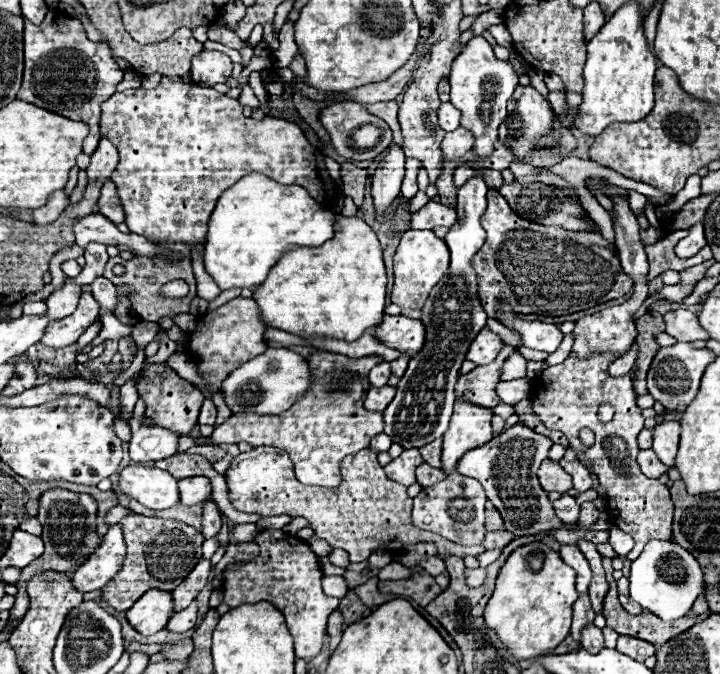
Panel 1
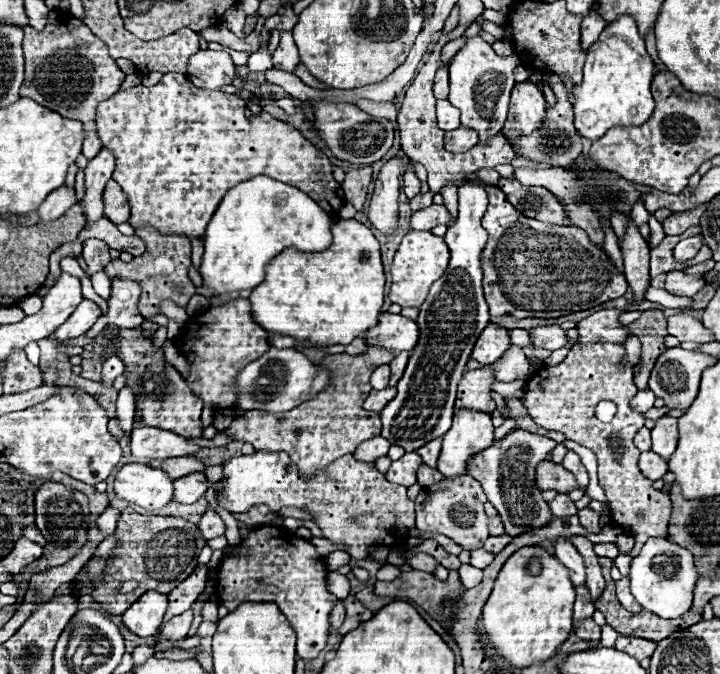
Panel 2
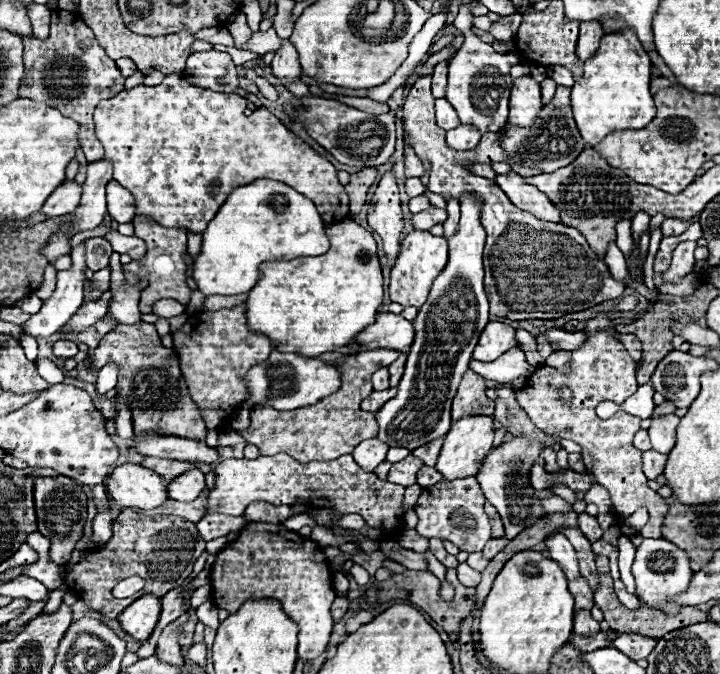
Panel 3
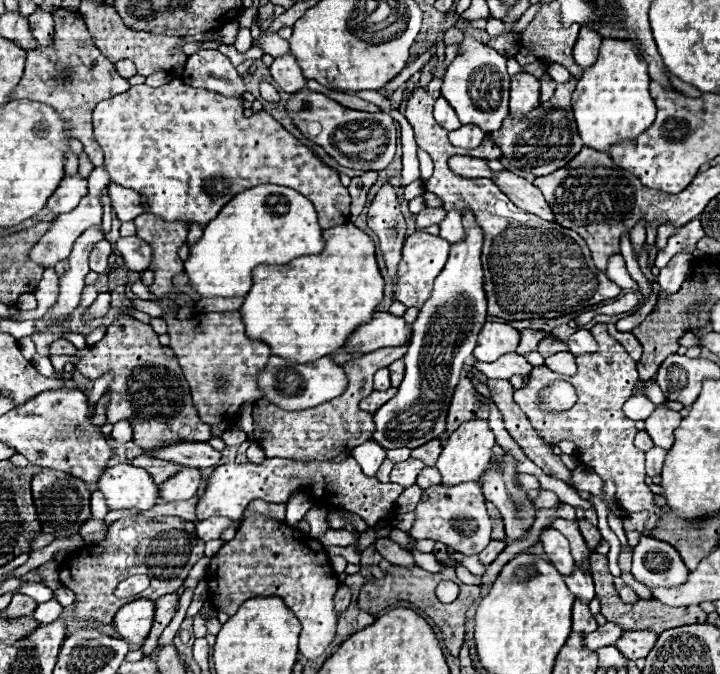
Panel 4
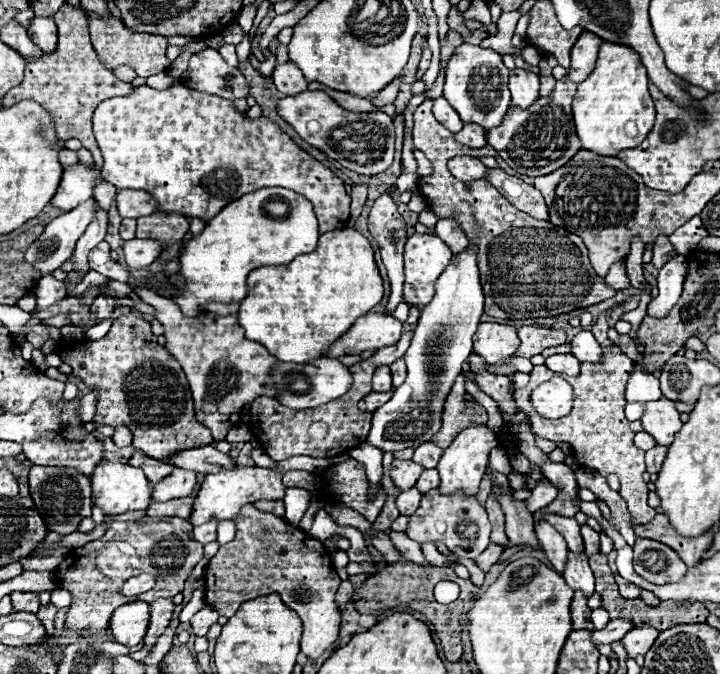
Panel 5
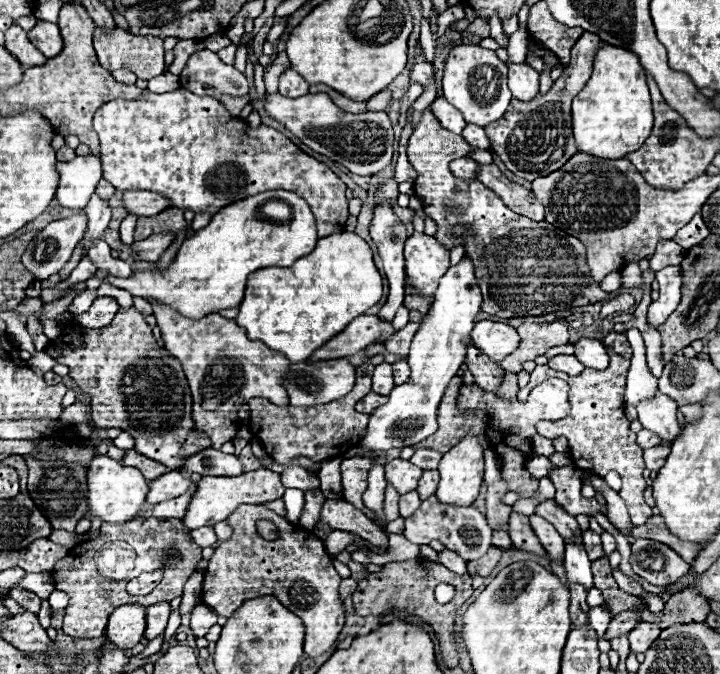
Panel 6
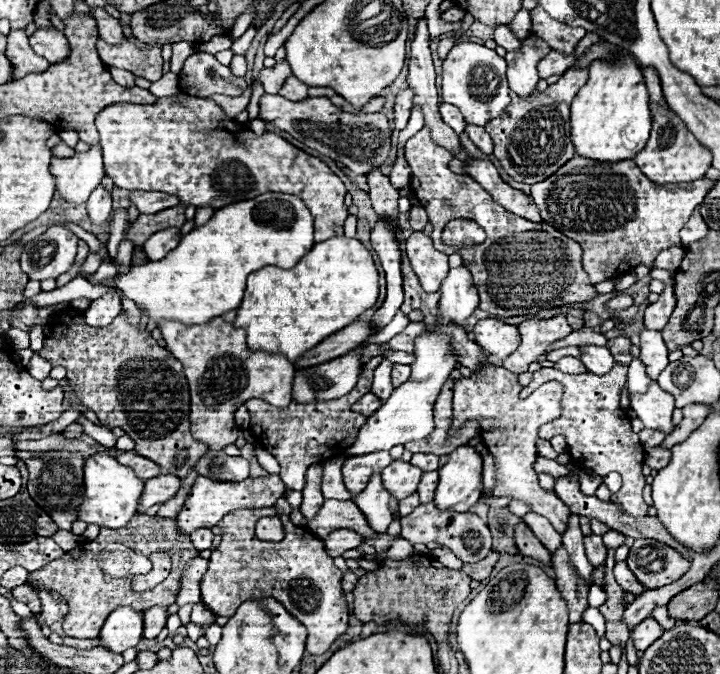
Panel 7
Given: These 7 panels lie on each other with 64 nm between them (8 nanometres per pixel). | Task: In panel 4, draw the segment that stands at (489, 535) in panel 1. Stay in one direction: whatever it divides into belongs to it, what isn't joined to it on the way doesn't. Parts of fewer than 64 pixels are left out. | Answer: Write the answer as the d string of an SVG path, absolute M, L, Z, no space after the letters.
M492 540L492 542L478 554L478 558L480 558L482 564L488 566L488 564L490 564L490 562L492 562L504 548L506 548L506 542L496 542L496 540Z

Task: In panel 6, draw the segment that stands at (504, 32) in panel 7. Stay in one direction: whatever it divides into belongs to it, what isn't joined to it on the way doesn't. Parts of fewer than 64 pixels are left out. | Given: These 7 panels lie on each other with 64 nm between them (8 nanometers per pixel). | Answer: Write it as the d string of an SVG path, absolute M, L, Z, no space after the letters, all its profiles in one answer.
M497 13L492 14L492 18L488 20L490 22L490 36L494 38L494 40L498 40L504 48L508 46L508 38L504 36L504 32L502 32L502 26L500 26L500 18Z

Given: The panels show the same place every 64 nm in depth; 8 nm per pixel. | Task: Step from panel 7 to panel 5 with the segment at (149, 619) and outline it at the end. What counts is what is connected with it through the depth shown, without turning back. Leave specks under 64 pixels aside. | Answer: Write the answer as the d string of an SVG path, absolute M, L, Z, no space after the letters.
M160 598L160 600L150 604L150 628L144 636L144 646L154 646L156 644L156 638L168 626L168 622L174 614L174 608L176 608L176 604L172 602L172 598Z

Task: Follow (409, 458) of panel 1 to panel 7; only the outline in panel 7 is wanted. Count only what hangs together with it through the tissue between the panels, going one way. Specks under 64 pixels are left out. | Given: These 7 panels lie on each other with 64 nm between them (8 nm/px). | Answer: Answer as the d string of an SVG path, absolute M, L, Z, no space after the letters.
M392 460L382 470L382 482L390 494L394 494L398 500L402 500L402 498L416 492L416 486L420 482L420 474L422 474L422 470L412 466L410 462Z

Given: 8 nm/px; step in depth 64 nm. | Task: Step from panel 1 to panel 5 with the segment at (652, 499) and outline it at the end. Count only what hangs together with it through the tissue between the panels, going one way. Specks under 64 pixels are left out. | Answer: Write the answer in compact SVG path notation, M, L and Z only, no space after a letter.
M602 312L598 322L592 326L592 334L602 346L602 360L582 362L580 374L574 378L566 374L562 376L564 380L572 382L572 388L574 388L574 408L568 416L550 420L540 414L534 414L534 408L530 408L532 390L540 386L540 382L548 382L548 378L558 376L546 366L534 366L534 370L530 372L530 384L522 390L514 390L514 400L518 408L530 416L530 426L536 436L548 438L552 442L570 442L578 464L586 468L594 468L600 476L616 474L620 478L618 494L626 500L630 514L638 524L648 524L652 522L652 516L656 516L656 510L648 506L648 488L646 488L646 482L642 480L642 474L646 472L644 450L634 446L632 438L636 432L630 428L630 422L624 416L624 406L626 406L624 392L626 392L626 384L630 380L634 362L618 346L612 344L612 340L608 338L608 328L610 326L606 324L606 314Z

